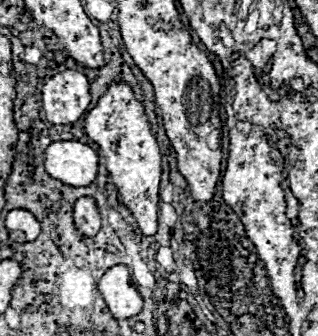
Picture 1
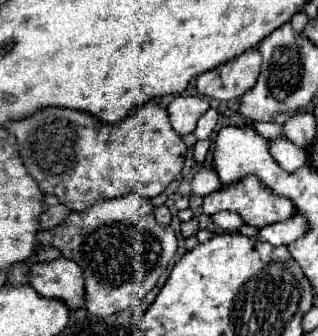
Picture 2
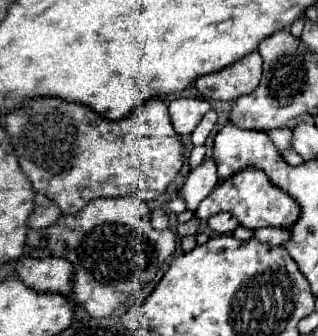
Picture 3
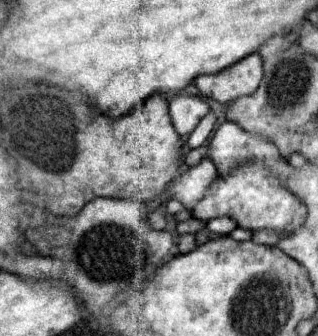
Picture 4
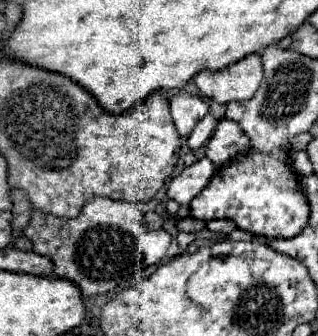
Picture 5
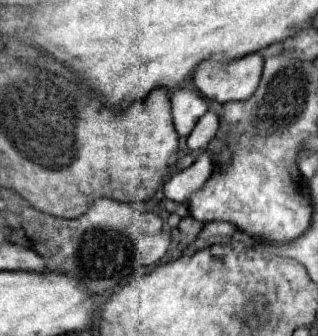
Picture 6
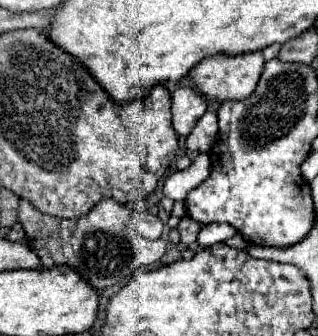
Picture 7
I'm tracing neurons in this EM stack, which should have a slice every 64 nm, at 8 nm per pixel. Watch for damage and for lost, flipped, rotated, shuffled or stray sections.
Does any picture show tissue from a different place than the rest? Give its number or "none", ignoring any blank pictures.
1

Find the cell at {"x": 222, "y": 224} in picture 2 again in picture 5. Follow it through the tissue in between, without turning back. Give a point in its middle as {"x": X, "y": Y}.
{"x": 216, "y": 226}

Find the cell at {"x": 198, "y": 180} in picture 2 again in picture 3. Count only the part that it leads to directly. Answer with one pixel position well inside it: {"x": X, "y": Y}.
{"x": 200, "y": 184}

